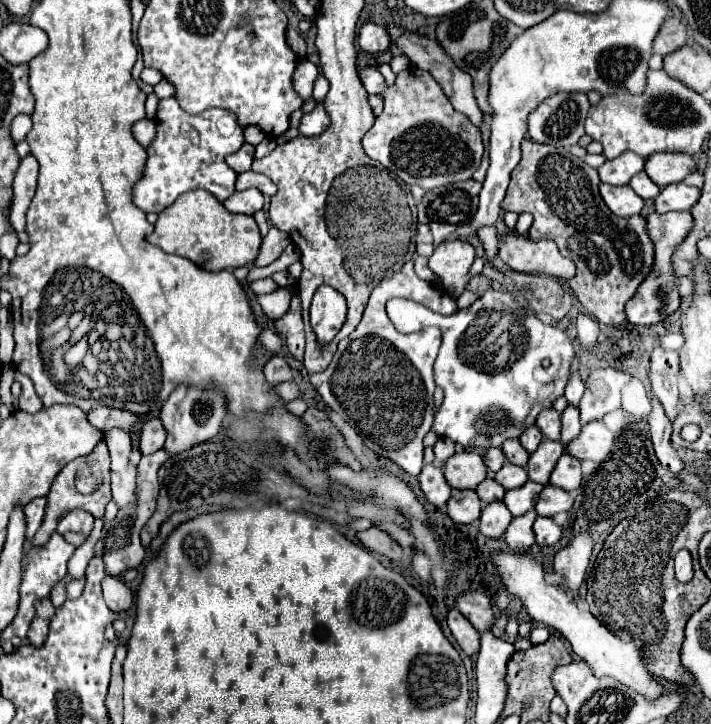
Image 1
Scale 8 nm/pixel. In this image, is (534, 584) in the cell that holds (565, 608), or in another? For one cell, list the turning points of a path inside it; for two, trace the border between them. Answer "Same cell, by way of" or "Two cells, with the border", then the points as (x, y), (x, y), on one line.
Same cell, by way of (559, 607)

